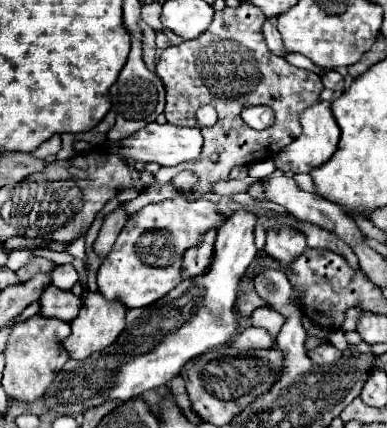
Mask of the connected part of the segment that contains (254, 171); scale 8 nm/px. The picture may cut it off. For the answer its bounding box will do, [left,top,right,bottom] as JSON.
[249,159,275,179]

